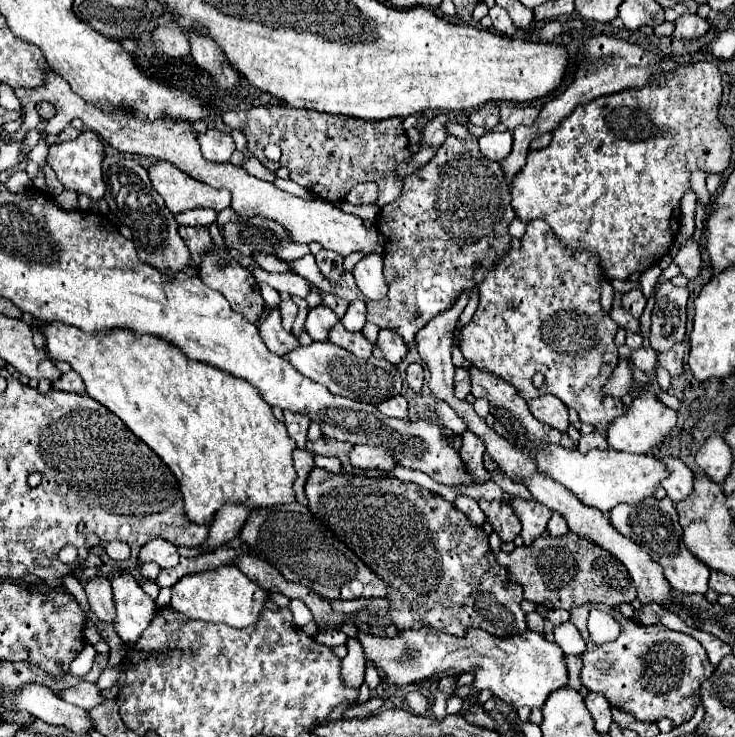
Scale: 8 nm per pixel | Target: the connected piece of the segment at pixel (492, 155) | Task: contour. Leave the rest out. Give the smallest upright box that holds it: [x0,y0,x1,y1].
[479,131,513,161]

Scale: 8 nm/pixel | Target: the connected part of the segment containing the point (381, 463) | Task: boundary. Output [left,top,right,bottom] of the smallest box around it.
[349,445,395,469]

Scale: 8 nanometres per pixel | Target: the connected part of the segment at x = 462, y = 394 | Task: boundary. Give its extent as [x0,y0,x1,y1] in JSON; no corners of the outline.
[453,369,469,399]

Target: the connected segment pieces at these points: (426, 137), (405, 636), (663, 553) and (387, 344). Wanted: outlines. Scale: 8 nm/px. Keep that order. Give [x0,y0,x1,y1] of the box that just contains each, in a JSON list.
[[421,113,469,147],[357,627,567,707],[609,497,707,593],[377,329,407,365]]

